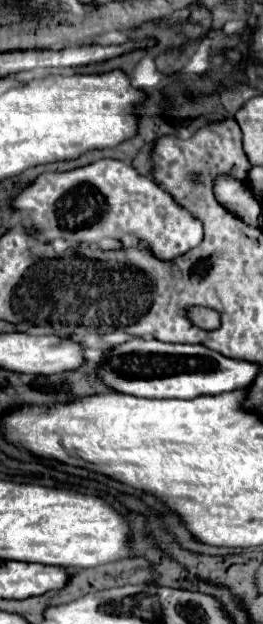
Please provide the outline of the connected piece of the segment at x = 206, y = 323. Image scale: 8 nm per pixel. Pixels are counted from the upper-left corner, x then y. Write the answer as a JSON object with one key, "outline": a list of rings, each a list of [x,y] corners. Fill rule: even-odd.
{"outline":[[[193,306],[193,308],[187,308],[185,310],[189,320],[193,320],[193,324],[203,330],[215,330],[219,328],[221,320],[219,320],[219,314],[213,310],[213,308],[203,308],[203,306]]]}

